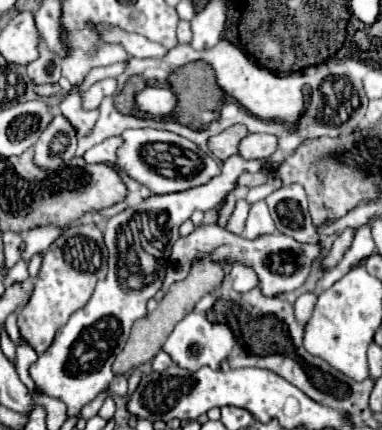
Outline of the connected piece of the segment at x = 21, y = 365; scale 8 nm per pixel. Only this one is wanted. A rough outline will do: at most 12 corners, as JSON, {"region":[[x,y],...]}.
{"region":[[22,340],[16,348],[16,372],[24,386],[42,394],[28,374],[36,352]]}

